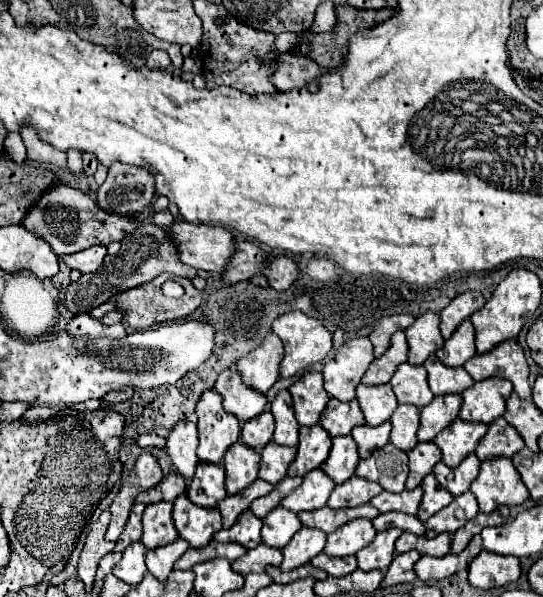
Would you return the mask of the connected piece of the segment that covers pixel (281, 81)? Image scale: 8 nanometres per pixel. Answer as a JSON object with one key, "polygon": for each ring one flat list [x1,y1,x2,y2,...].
{"polygon":[[282,54,278,58,278,72,272,76,272,84,280,92,290,92,296,88,318,90,318,78,324,70,306,56]]}

